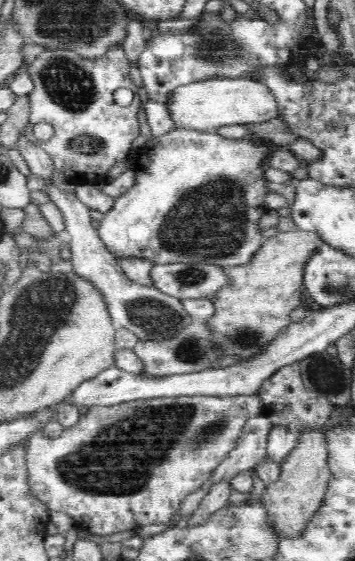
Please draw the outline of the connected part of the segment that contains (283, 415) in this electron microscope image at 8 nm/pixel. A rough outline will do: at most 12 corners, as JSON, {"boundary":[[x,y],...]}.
{"boundary":[[298,362],[256,393],[261,413],[295,435],[323,428],[334,409],[306,389]]}

